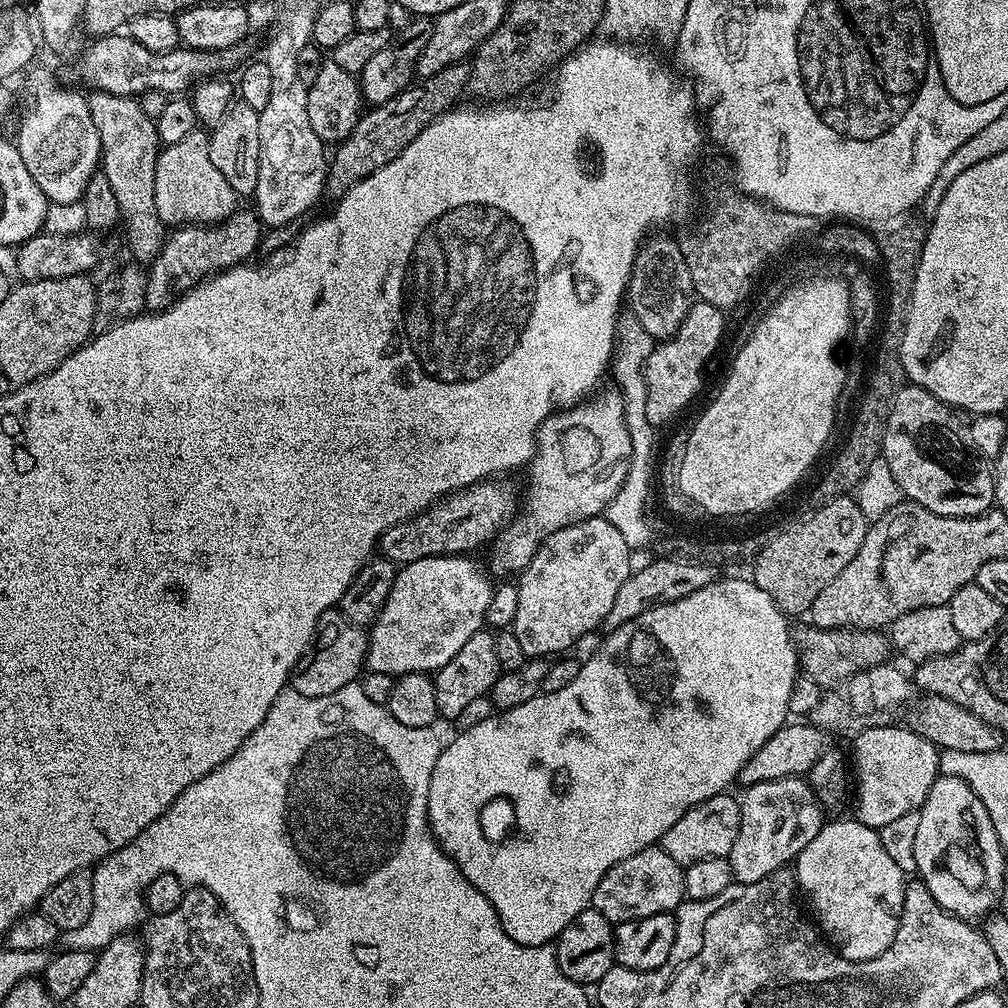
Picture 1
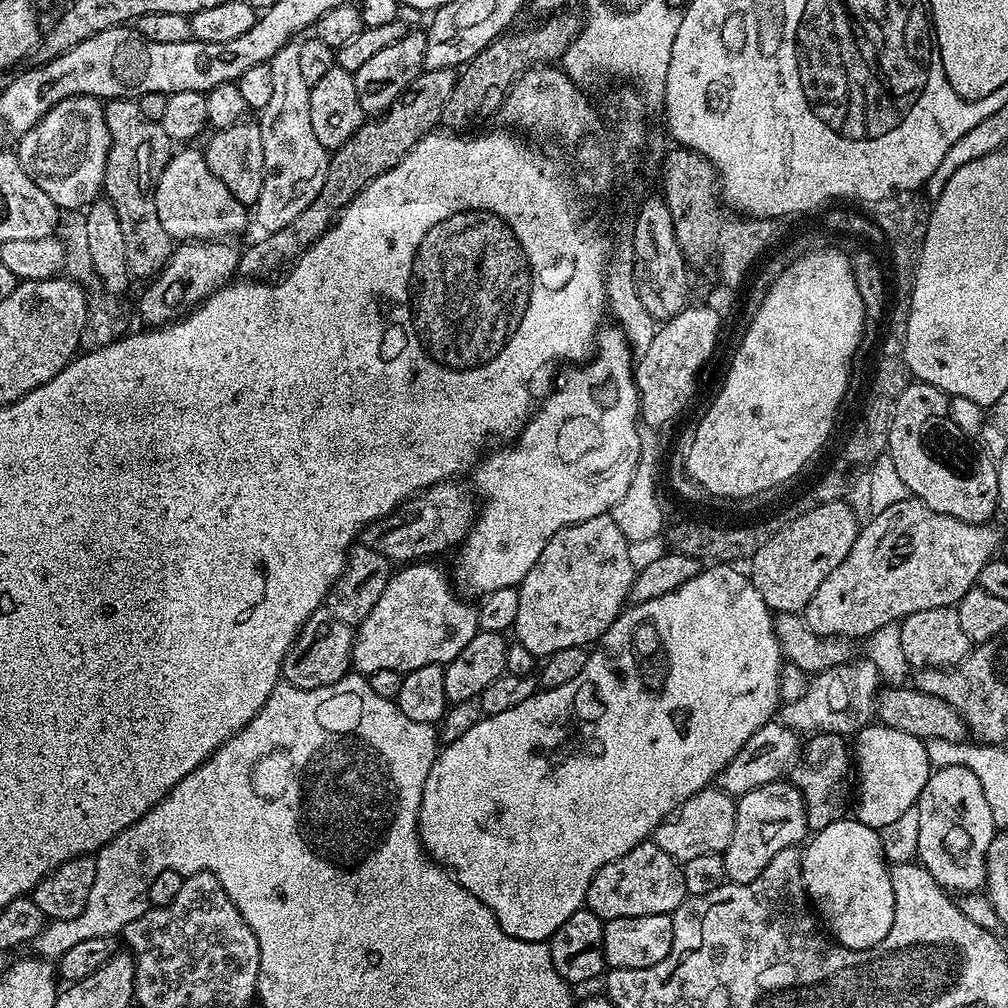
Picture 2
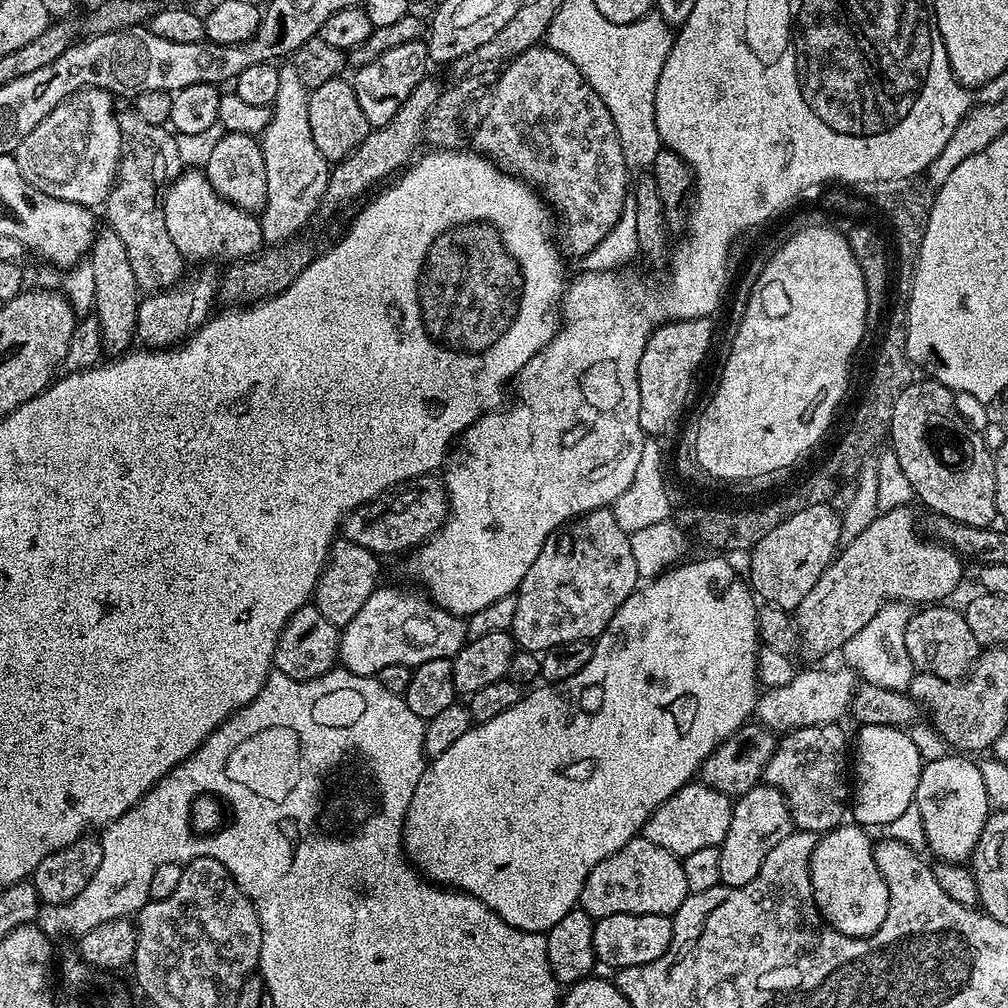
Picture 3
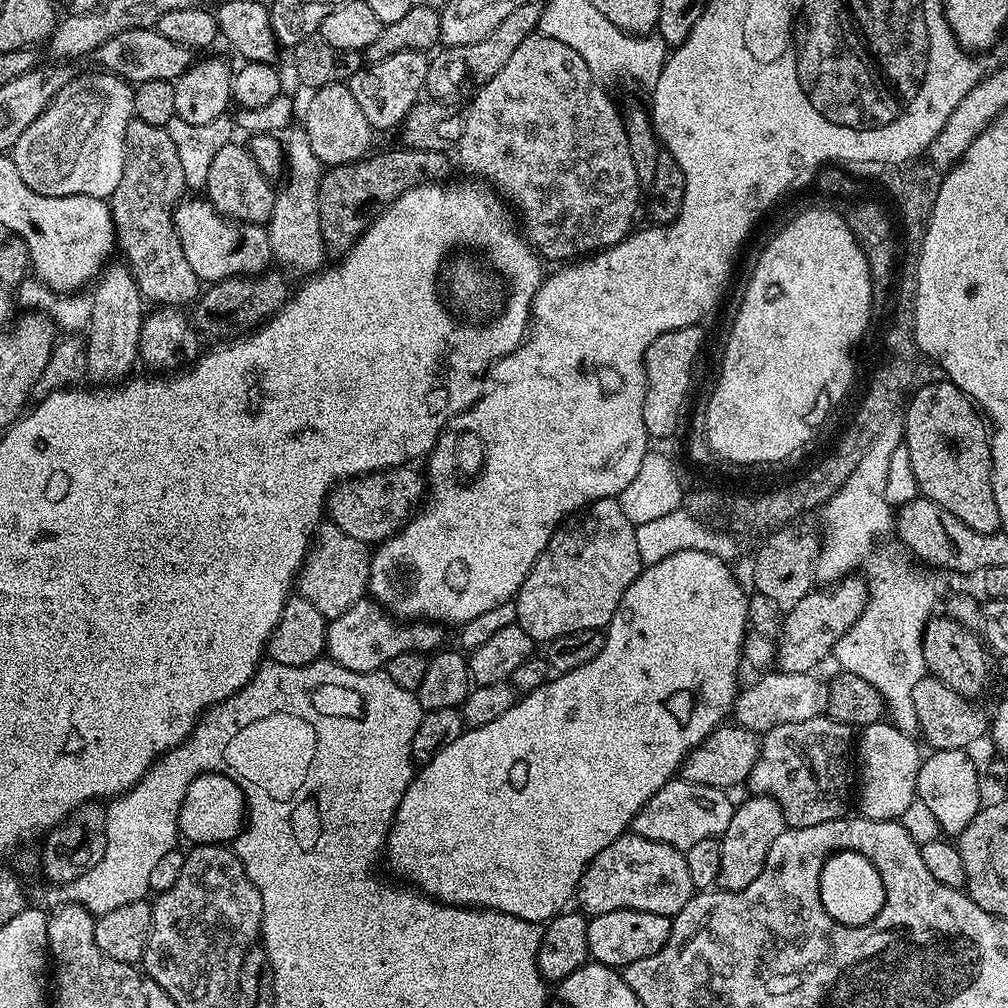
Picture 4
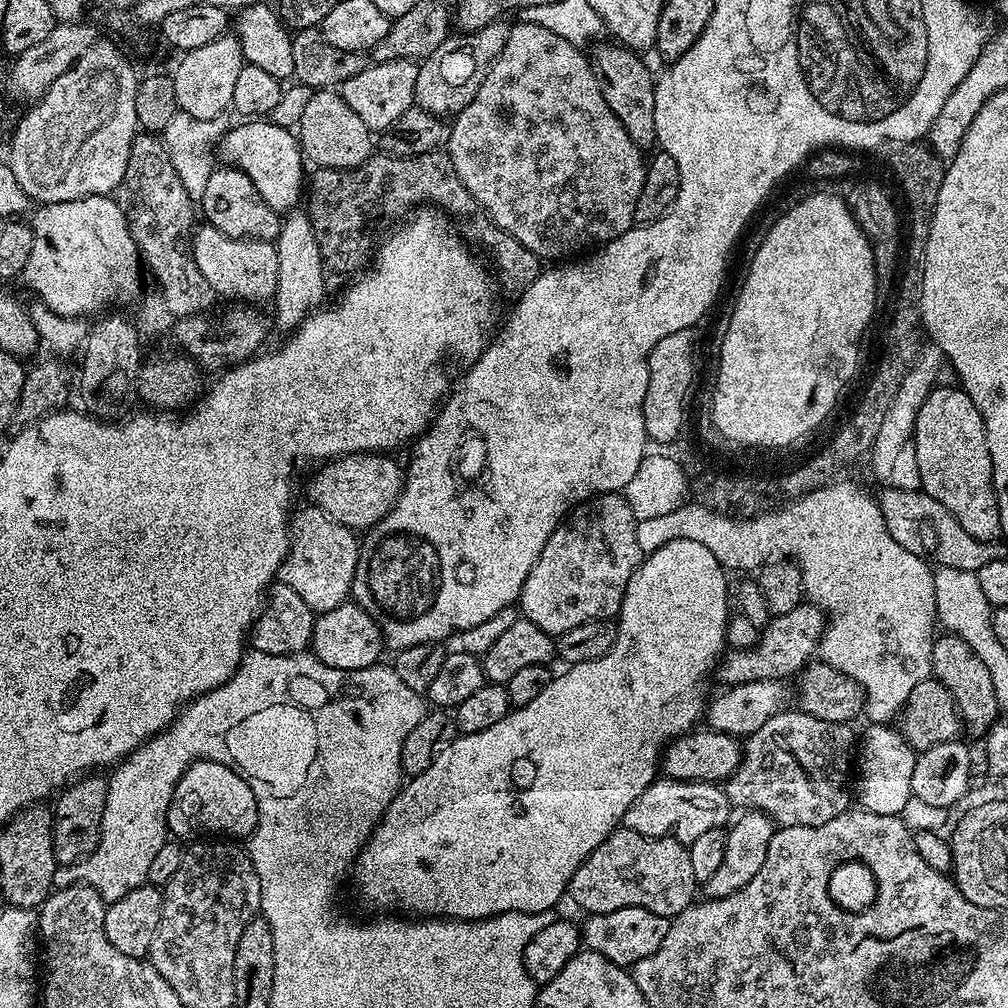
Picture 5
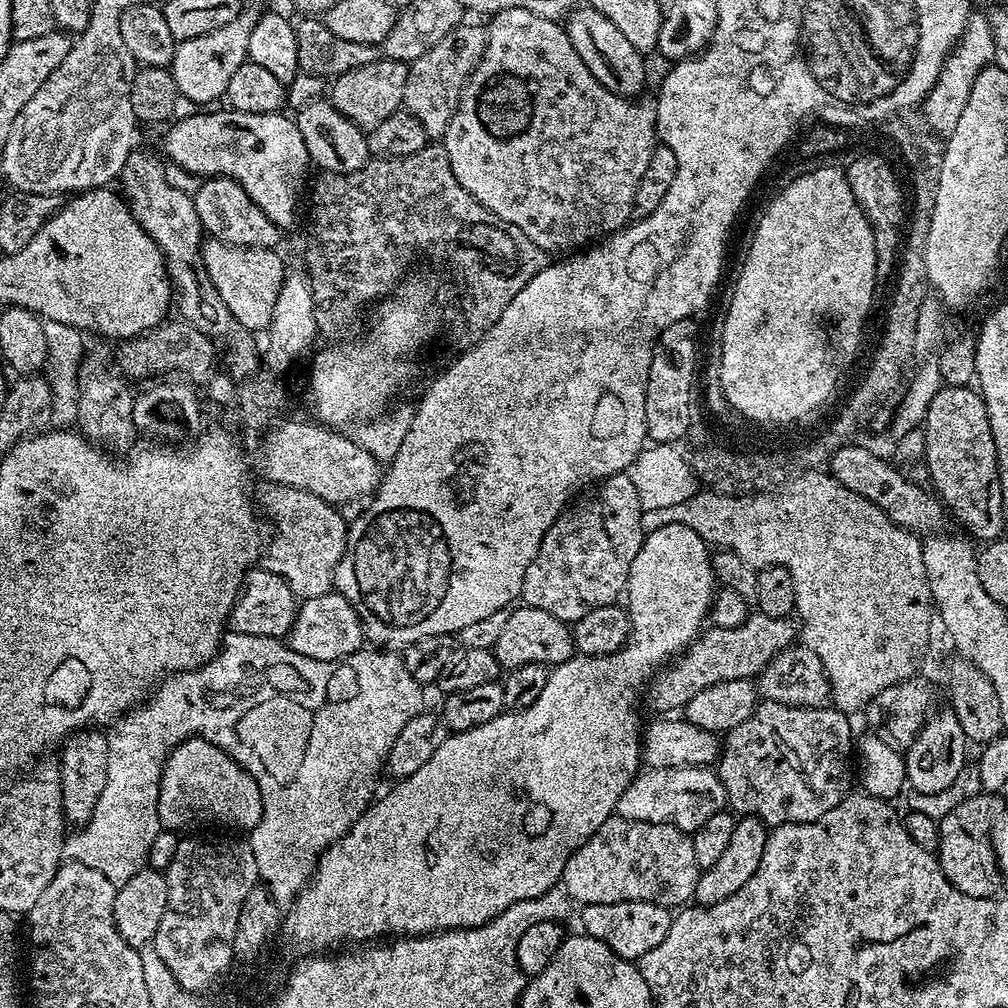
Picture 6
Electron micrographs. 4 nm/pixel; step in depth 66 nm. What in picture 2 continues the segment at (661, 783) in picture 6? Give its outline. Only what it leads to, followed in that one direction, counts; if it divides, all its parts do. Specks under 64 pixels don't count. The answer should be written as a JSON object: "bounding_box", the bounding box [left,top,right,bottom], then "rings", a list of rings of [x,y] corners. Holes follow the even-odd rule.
{"bounding_box":[654,786,736,862],"rings":[[[709,786],[682,802],[656,827],[654,843],[678,862],[698,858],[701,854],[722,854],[726,846],[730,846],[730,838],[734,834],[735,813],[736,800],[721,788]]]}

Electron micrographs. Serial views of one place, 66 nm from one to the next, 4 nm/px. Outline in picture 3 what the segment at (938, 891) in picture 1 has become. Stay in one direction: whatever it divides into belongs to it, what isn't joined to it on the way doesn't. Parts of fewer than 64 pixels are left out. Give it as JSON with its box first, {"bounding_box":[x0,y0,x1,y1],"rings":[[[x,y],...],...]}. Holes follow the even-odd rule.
{"bounding_box":[914,754,990,864],"rings":[[[949,754],[940,760],[927,761],[918,778],[914,802],[925,824],[927,851],[933,852],[935,859],[940,862],[959,864],[967,861],[990,815],[986,782],[979,763],[964,754]]]}

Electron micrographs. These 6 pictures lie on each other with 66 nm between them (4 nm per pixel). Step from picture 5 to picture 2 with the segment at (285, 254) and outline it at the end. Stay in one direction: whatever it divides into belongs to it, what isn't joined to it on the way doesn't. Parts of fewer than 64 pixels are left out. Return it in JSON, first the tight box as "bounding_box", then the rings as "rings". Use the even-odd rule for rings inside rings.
{"bounding_box":[254,42,330,234],"rings":[[[290,42],[268,61],[273,80],[272,96],[267,106],[258,112],[264,177],[262,194],[258,194],[258,202],[254,205],[254,224],[264,234],[282,230],[282,226],[294,222],[294,218],[318,198],[318,190],[322,190],[322,182],[326,182],[330,152],[318,142],[310,122],[310,85],[302,78],[299,49],[299,43]]]}

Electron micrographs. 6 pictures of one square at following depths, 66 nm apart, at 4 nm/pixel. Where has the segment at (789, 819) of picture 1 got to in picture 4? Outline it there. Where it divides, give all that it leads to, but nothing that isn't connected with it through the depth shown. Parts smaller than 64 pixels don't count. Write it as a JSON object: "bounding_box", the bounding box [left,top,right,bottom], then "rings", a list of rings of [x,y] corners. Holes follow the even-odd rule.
{"bounding_box":[718,794,786,892],"rings":[[[755,794],[747,798],[749,800],[744,800],[741,804],[739,801],[733,807],[730,826],[726,826],[723,836],[719,837],[722,867],[718,870],[718,885],[725,892],[742,890],[750,886],[754,878],[758,878],[766,862],[766,854],[770,854],[770,846],[774,846],[778,834],[782,834],[786,827],[778,802],[774,802],[768,796]]]}

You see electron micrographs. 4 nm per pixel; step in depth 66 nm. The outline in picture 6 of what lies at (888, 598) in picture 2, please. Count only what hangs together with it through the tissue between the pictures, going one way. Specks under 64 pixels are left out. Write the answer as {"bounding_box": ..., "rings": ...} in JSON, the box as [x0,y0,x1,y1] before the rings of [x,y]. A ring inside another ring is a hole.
{"bounding_box":[648,614,798,714],"rings":[[[749,614],[742,626],[733,628],[709,627],[701,631],[682,652],[669,663],[665,672],[656,676],[656,681],[648,688],[648,700],[653,713],[672,714],[675,708],[683,709],[698,690],[722,682],[752,680],[780,652],[793,647],[798,640],[798,624],[795,619],[783,616],[770,618],[759,614]]]}

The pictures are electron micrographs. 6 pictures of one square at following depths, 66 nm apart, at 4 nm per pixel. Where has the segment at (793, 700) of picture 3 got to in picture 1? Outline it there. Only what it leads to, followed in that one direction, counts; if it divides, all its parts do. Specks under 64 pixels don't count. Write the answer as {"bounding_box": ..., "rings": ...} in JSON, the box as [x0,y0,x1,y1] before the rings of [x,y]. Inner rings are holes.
{"bounding_box":[810,662,914,738],"rings":[[[885,662],[868,668],[865,672],[854,674],[846,682],[846,686],[836,686],[831,690],[825,691],[821,695],[818,706],[812,711],[810,717],[811,723],[815,724],[817,728],[822,729],[824,733],[836,736],[848,736],[847,738],[854,738],[858,734],[862,734],[871,728],[887,728],[895,725],[896,720],[900,715],[905,715],[904,707],[908,704],[908,699],[911,698],[912,692],[914,693],[914,684],[908,676],[900,668],[895,668],[892,662]]]}

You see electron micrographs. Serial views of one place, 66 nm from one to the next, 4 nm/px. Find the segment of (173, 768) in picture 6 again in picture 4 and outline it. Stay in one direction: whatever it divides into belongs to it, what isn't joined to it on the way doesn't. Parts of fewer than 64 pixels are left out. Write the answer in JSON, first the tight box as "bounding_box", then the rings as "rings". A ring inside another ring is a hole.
{"bounding_box":[178,772,246,845],"rings":[[[207,772],[196,776],[186,790],[178,810],[178,832],[189,841],[189,845],[223,844],[235,841],[244,830],[246,805],[244,791],[220,772]]]}

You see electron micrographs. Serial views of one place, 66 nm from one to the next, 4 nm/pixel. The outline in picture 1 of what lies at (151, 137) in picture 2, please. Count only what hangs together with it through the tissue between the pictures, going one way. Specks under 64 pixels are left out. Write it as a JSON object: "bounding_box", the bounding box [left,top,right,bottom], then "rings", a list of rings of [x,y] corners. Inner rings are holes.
{"bounding_box":[87,92,166,253],"rings":[[[109,92],[87,93],[90,106],[90,118],[94,118],[94,126],[98,126],[100,139],[100,168],[110,182],[110,190],[114,190],[114,198],[120,196],[118,204],[128,208],[128,216],[132,216],[132,228],[136,228],[136,246],[144,253],[145,247],[158,251],[156,244],[163,246],[166,228],[156,224],[157,216],[153,216],[154,178],[156,177],[156,157],[160,155],[160,135],[156,132],[156,121],[146,118],[139,99],[131,96],[119,96]]]}

